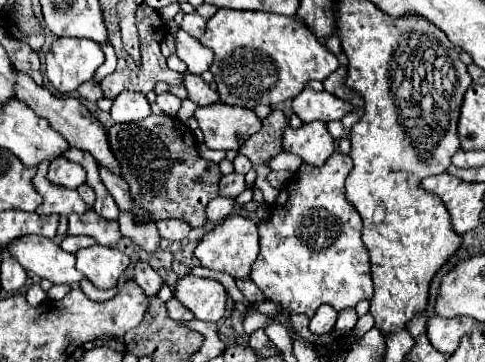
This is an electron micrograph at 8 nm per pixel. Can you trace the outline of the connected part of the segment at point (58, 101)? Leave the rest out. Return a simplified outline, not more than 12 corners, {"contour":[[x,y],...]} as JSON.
{"contour":[[18,74],[18,100],[74,148],[122,176],[106,128],[80,100]]}

